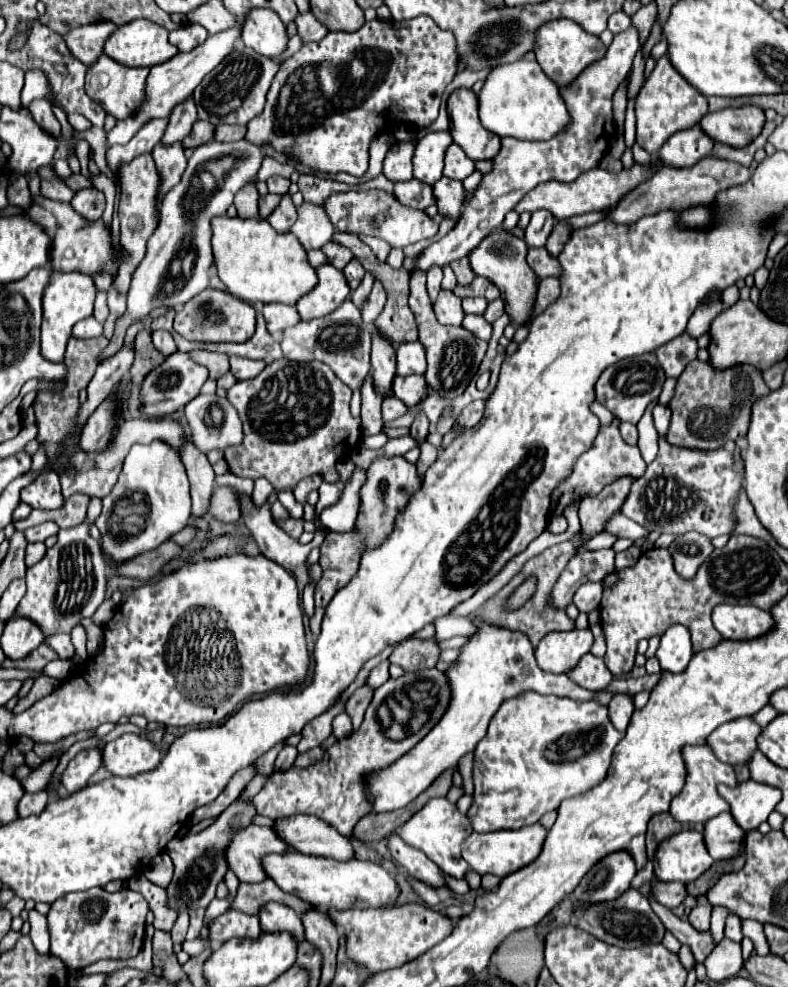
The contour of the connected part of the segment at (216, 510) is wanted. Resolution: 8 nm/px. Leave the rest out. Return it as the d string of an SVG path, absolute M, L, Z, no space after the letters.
M216 487L210 497L208 513L210 517L220 519L224 523L242 521L242 513L238 507L238 491L232 487Z

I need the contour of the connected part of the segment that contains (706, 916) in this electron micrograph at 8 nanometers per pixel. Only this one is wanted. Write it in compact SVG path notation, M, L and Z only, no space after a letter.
M706 893L698 895L696 901L698 901L698 905L690 911L688 921L690 921L698 931L706 931L706 929L710 927L710 911L712 911L712 907L710 907L710 901L706 899Z

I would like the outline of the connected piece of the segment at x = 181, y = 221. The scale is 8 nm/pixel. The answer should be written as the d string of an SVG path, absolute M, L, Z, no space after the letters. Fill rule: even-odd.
M240 139L234 143L210 141L210 143L204 143L202 147L194 149L194 155L188 159L188 167L182 175L182 181L178 185L174 185L162 199L160 223L148 241L148 251L146 251L144 259L140 261L140 265L136 267L136 271L132 275L128 309L116 321L114 337L110 339L110 345L106 347L106 351L102 353L102 359L114 355L122 347L128 327L134 321L144 319L154 307L172 307L178 311L178 307L182 307L196 293L200 293L208 287L208 269L212 265L212 247L210 247L212 219L224 215L226 209L232 205L236 191L242 189L246 183L250 183L256 177L262 159L264 159L264 151L260 147L248 143L246 139ZM226 155L234 157L234 167L222 179L216 179L212 173L206 171L206 165L210 161L218 161ZM184 257L194 259L190 277L184 281L182 289L176 289L174 293L168 295L168 293L164 293L164 283L170 279L170 265L172 265L172 261L184 259Z

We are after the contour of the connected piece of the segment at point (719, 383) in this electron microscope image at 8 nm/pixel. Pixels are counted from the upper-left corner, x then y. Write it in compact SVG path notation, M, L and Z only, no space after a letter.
M694 359L694 363L686 365L686 371L682 371L682 375L676 381L676 389L674 389L674 395L668 405L668 409L672 411L672 421L670 421L670 431L668 431L666 439L678 447L692 447L692 449L704 449L704 451L726 447L726 445L734 443L738 437L746 435L752 403L760 395L768 395L768 393L770 393L770 389L764 383L762 373L756 367L738 365L738 367L728 367L726 371L718 371L712 367L710 361Z

